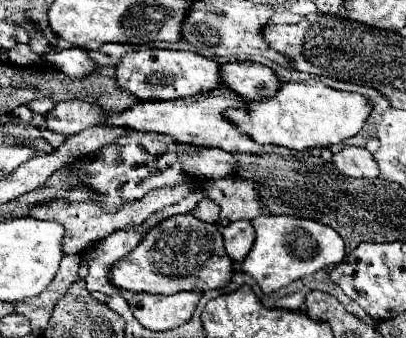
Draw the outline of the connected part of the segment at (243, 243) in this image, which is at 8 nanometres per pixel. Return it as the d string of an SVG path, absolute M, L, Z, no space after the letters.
M233 221L223 227L223 241L233 261L243 261L255 243L255 229L251 221Z

